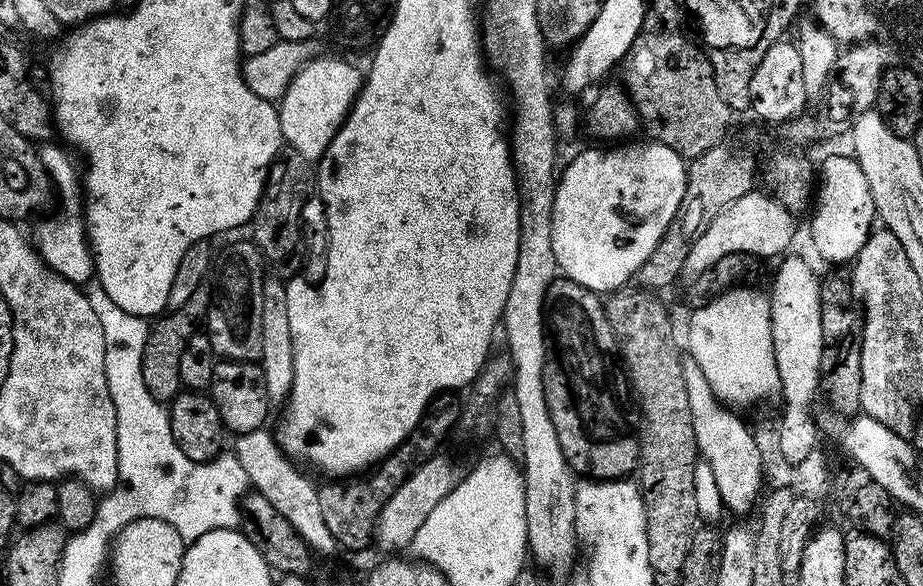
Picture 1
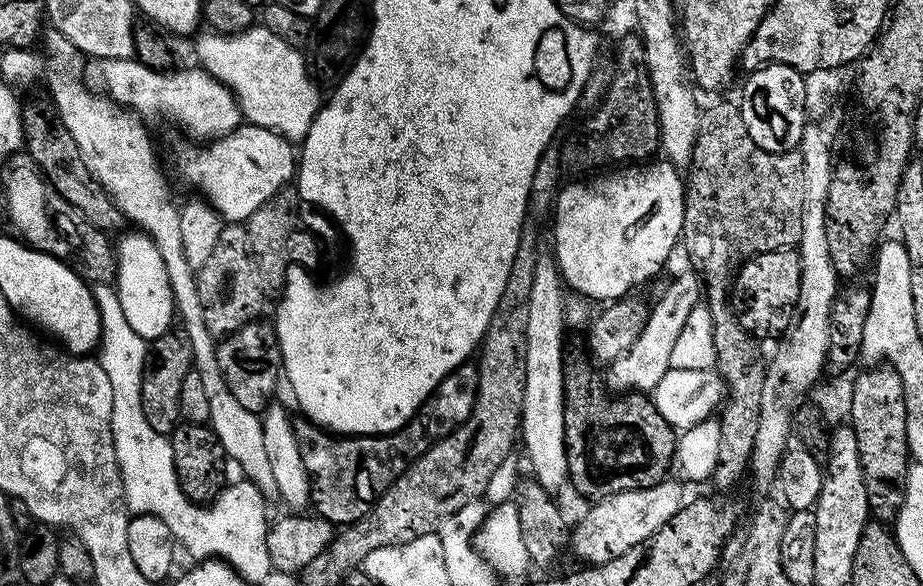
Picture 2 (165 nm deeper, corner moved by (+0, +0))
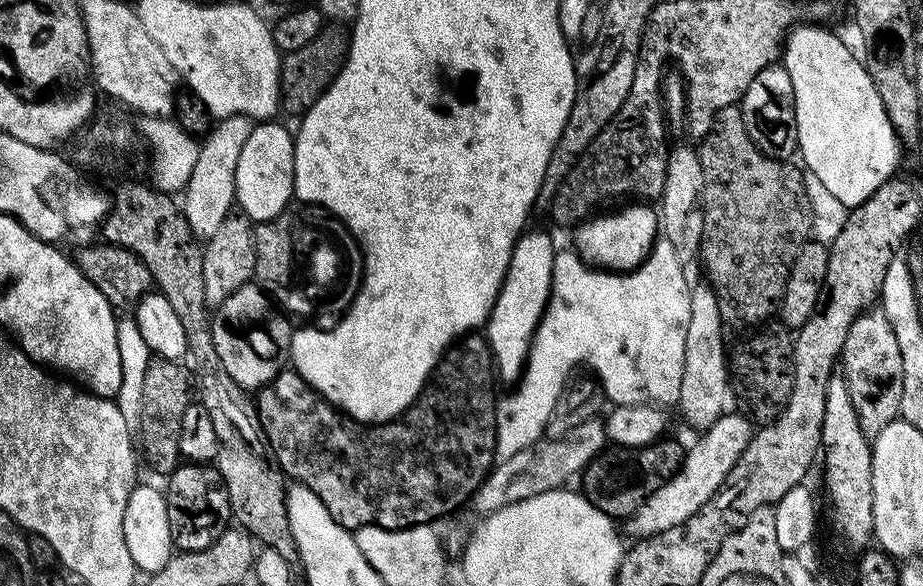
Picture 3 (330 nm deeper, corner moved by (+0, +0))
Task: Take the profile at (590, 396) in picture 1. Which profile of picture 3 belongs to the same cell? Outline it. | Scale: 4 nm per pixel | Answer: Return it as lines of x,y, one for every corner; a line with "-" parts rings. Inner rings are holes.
661,438
654,444
647,444
645,448
617,447
616,452
604,450
582,472
584,488
582,495
598,510
613,518
627,518
635,514
638,506
654,494
670,478
674,478
684,465
685,445
676,440

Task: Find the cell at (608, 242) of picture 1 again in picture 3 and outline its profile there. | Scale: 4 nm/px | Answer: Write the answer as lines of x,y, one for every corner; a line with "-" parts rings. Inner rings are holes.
632,202
629,205
629,208
620,208
605,216
593,215
575,229
575,251
589,265
613,272
627,272
637,268
648,257
658,239
657,209
644,202

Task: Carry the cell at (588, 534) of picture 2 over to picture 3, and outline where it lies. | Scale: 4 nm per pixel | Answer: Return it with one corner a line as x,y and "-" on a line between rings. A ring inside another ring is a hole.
729,411
720,416
708,429
701,431
684,454
684,465
680,468
670,482
663,484
638,510
634,515
627,517
626,524
633,532
633,537
643,538
662,534
662,530
670,530
670,526
682,526
686,518
694,513
700,512
706,502
724,485
724,480
734,470
734,462
746,450
754,431
754,424
747,415

